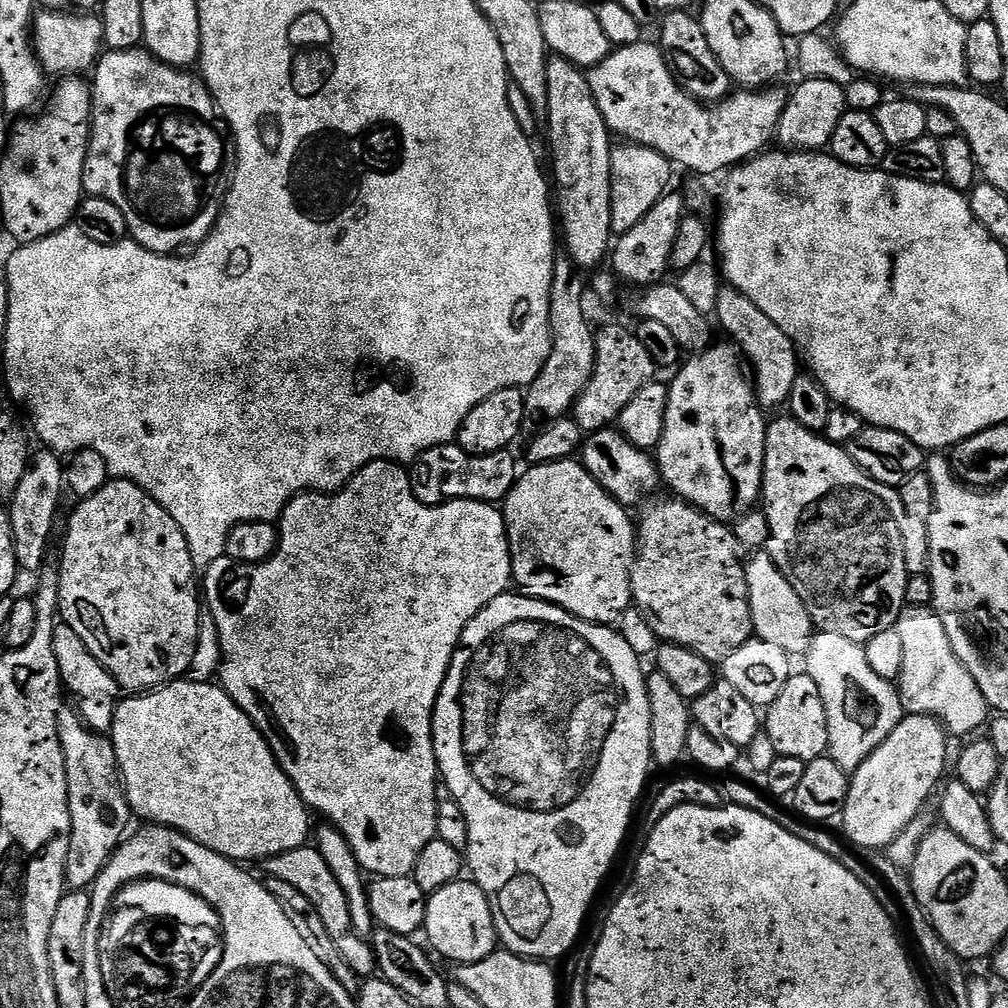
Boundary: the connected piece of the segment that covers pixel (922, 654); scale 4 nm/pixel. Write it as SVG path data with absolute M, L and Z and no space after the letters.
M908 606L908 607L905 607L905 610L904 610L904 612L903 612L903 614L902 614L902 615L901 615L901 616L900 616L900 620L899 620L899 622L897 622L897 623L896 623L896 627L895 627L895 629L894 629L894 630L895 630L895 632L896 632L896 633L897 633L897 634L898 634L898 638L902 638L902 654L903 654L903 655L904 655L904 657L903 657L903 658L902 658L902 670L901 670L901 671L900 671L900 679L899 679L899 681L898 681L898 691L899 691L899 693L900 693L900 706L901 706L901 708L903 708L903 709L904 709L904 711L905 711L905 713L907 713L907 715L909 715L909 716L932 716L932 717L933 717L933 718L934 718L934 719L936 719L936 720L938 720L938 721L940 721L940 723L941 723L941 724L943 724L943 726L944 726L944 731L945 731L945 732L947 732L947 733L948 733L948 735L949 735L949 737L952 737L952 738L956 738L956 736L968 736L968 735L969 735L969 736L968 736L968 737L971 737L971 736L972 736L972 735L973 735L973 734L976 734L976 733L972 733L972 734L971 734L971 732L976 732L976 731L978 731L978 730L979 730L979 728L980 728L980 727L981 727L981 728L980 728L980 731L981 731L981 729L983 729L983 728L984 728L984 727L985 727L985 725L987 725L987 724L988 724L988 723L989 723L989 720L990 720L990 709L989 709L989 707L988 707L988 703L987 703L987 702L986 702L986 698L985 698L985 697L984 697L984 695L983 695L983 694L982 694L982 690L978 690L978 686L977 686L977 685L976 685L976 683L975 683L975 682L974 682L974 678L970 678L970 674L969 674L969 673L968 673L968 671L967 671L967 670L966 670L966 666L962 666L962 662L958 662L958 658L957 658L957 657L956 657L956 655L955 655L955 654L954 654L954 650L950 650L950 642L949 642L949 639L948 639L948 638L946 638L946 628L945 628L945 627L944 627L944 626L942 626L942 618L941 618L941 617L940 617L940 616L939 616L939 615L938 615L938 614L937 614L937 612L936 612L936 611L935 611L935 610L933 610L933 609L932 609L932 608L931 608L931 607L926 607L926 608L913 608L913 607L911 607L911 606Z

